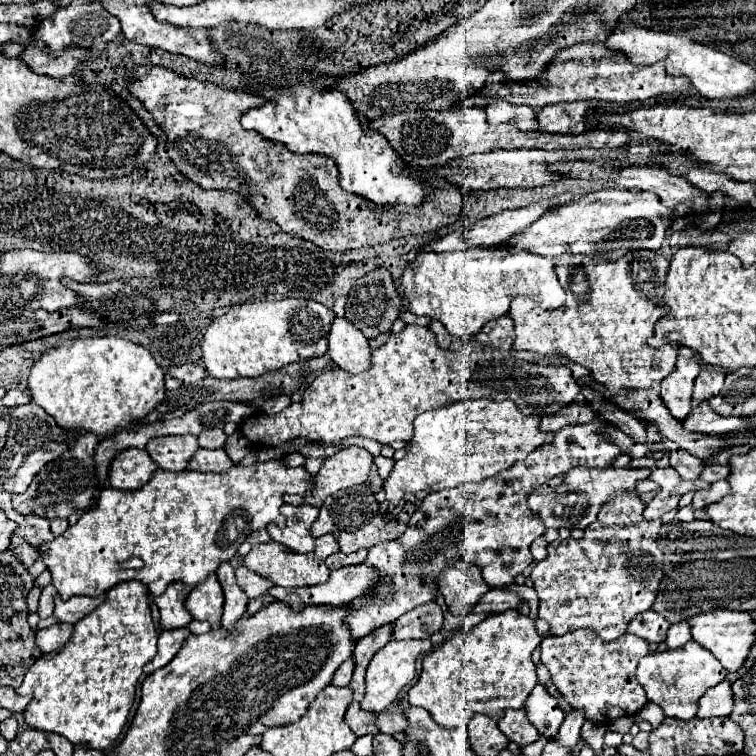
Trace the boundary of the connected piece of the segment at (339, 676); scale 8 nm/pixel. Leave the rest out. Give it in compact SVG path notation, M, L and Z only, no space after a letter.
M346 660L334 674L334 680L332 684L334 686L348 686L350 684L350 678L352 678L352 670L354 670L354 660Z

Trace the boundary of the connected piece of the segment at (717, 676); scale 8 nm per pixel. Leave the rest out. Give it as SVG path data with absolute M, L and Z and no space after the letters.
M686 642L686 646L678 650L664 650L648 654L640 660L636 668L636 678L644 686L648 700L662 706L666 716L690 720L696 716L698 710L698 698L712 686L720 684L726 676L726 670L722 664L710 654L706 648L702 648L698 642Z

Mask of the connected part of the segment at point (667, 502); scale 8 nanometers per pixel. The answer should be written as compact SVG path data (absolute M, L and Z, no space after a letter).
M660 490L660 492L654 496L654 500L646 506L644 518L646 518L646 520L656 520L656 518L660 518L662 514L674 510L676 506L678 506L678 496L670 494L670 492L666 492L666 490Z

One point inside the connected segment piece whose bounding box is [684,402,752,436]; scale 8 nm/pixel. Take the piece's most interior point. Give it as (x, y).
(701, 419)

